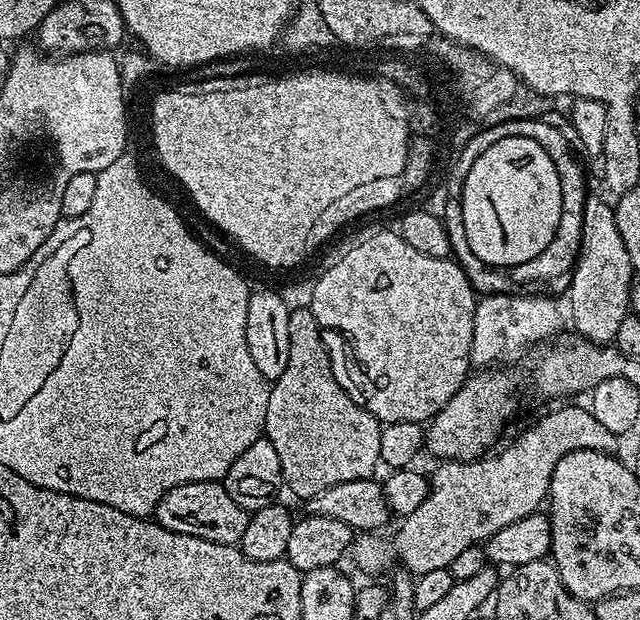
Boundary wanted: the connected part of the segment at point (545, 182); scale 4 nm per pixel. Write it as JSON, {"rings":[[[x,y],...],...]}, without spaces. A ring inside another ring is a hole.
{"rings":[[[506,138],[491,144],[478,159],[474,160],[470,173],[466,175],[466,183],[462,191],[462,223],[466,227],[466,243],[470,243],[470,251],[474,251],[474,255],[478,255],[478,259],[482,259],[482,263],[486,263],[489,267],[511,267],[534,259],[554,239],[554,235],[558,231],[558,219],[561,215],[561,184],[558,183],[558,173],[555,171],[554,162],[550,159],[550,155],[532,138]]]}

